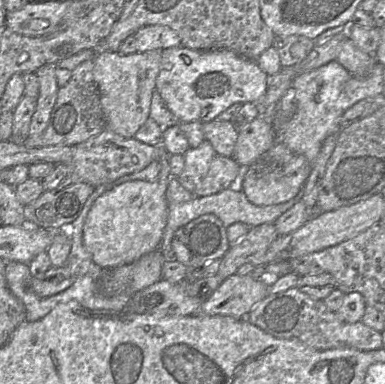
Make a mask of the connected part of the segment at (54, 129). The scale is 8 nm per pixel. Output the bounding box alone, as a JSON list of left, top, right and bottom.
[23,59,106,147]

